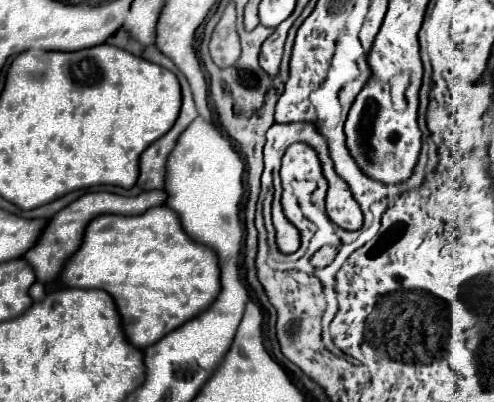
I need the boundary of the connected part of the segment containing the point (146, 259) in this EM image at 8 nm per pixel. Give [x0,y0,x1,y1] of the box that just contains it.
[58,208,220,348]

